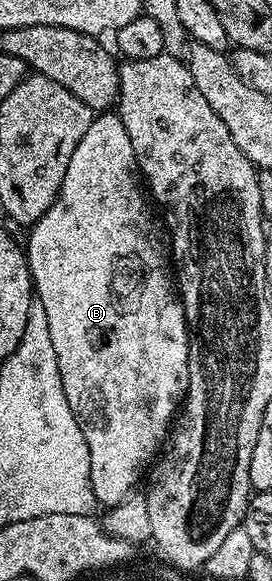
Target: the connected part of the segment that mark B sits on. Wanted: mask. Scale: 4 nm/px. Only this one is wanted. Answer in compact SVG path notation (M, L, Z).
M100 113L93 118L90 129L86 129L86 133L82 133L82 141L78 141L78 149L74 149L74 157L70 157L70 165L66 165L66 177L62 181L62 189L54 205L50 205L50 209L42 213L40 220L32 224L27 235L28 272L32 274L34 295L46 309L54 353L58 356L58 373L62 373L62 389L66 393L66 401L70 401L70 409L90 449L90 485L94 489L97 504L105 508L114 507L135 492L132 490L135 489L136 482L140 478L141 480L145 478L146 472L161 454L170 435L168 426L171 425L172 418L178 415L178 408L183 404L184 396L188 393L188 322L184 316L184 304L180 302L174 267L170 262L170 247L166 242L165 228L158 218L157 208L150 202L142 186L134 157L134 145L130 145L126 125L122 125L119 114Z

